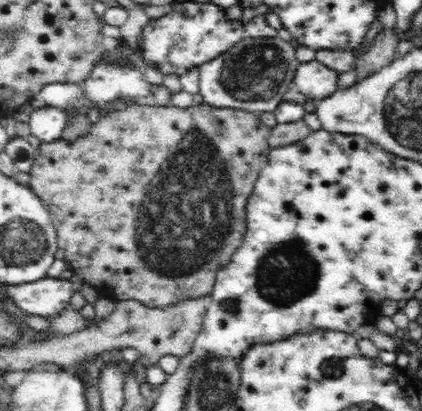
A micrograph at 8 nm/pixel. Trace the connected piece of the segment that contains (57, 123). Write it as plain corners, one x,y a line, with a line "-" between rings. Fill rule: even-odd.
53,107
35,108
28,121
31,134
44,143
60,139
70,112
58,111

